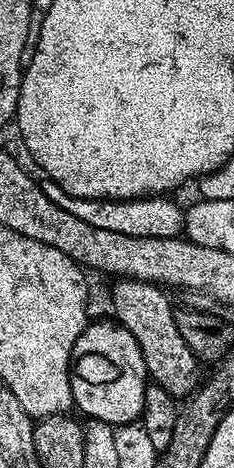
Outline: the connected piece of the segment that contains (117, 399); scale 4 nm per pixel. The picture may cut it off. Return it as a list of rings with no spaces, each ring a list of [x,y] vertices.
[[[116,322],[110,324],[86,323],[83,334],[73,347],[71,361],[71,394],[76,411],[81,411],[89,420],[102,420],[108,424],[118,426],[136,421],[145,410],[145,390],[147,387],[147,373],[145,371],[145,359],[141,353],[141,347],[135,342],[135,338],[125,328]]]

